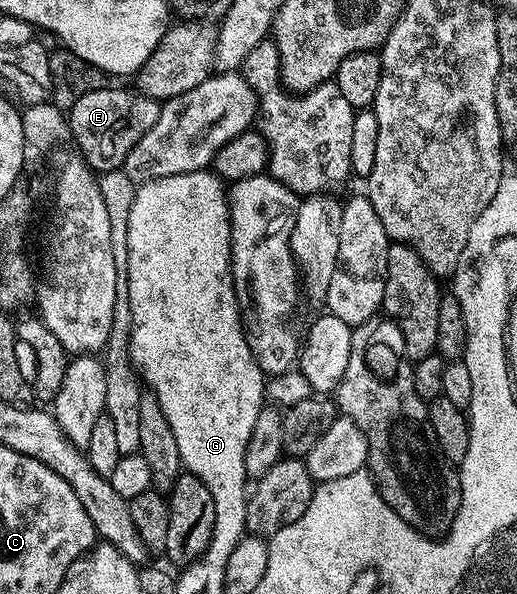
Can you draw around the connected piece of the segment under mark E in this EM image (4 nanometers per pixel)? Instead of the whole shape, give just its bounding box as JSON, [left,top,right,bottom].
[66,84,161,172]

